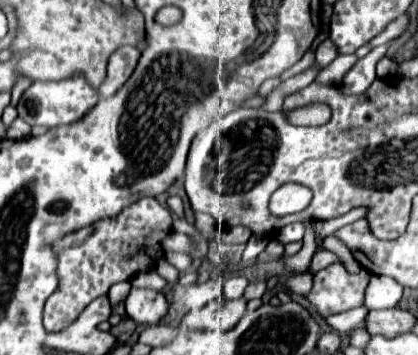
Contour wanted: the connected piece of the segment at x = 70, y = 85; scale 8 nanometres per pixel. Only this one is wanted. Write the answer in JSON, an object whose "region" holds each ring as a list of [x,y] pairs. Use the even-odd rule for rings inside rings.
{"region":[[[75,76],[75,78],[65,78],[59,82],[33,82],[21,96],[17,110],[19,110],[19,118],[23,118],[31,126],[55,128],[55,126],[77,122],[97,102],[99,102],[97,90],[93,90],[83,76]]]}

